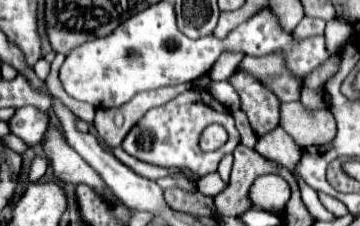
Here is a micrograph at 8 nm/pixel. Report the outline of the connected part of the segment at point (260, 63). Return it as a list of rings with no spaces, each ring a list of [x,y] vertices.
[[[270,53],[266,57],[258,59],[242,59],[240,69],[250,71],[254,77],[258,77],[272,93],[280,97],[280,101],[298,101],[300,99],[302,80],[290,75],[286,69],[286,59],[280,53]]]

